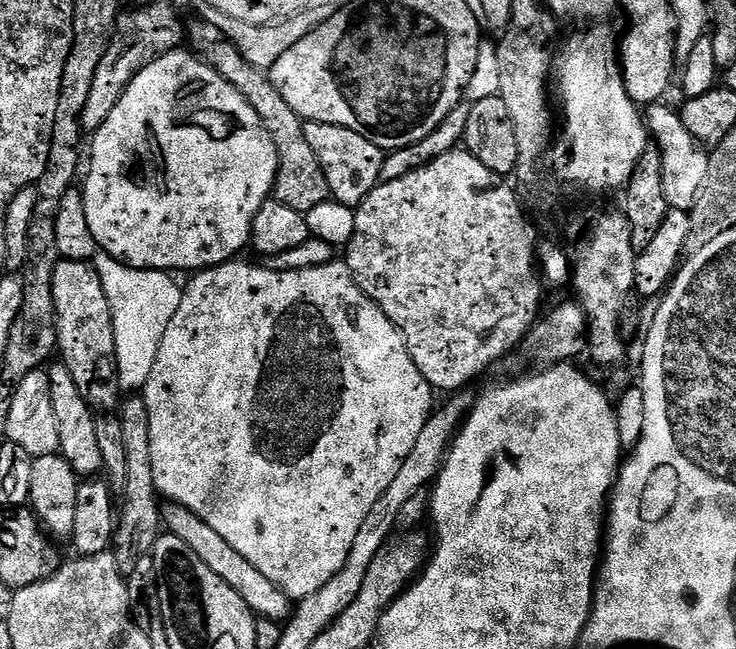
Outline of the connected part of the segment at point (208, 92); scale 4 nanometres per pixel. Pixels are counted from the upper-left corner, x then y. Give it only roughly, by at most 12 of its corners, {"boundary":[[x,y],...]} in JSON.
{"boundary":[[197,53],[90,140],[86,222],[131,268],[249,247],[278,150]]}

